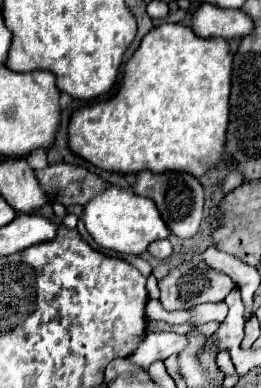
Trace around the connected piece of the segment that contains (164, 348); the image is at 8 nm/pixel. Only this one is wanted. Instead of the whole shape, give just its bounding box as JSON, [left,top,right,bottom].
[130,332,188,368]

